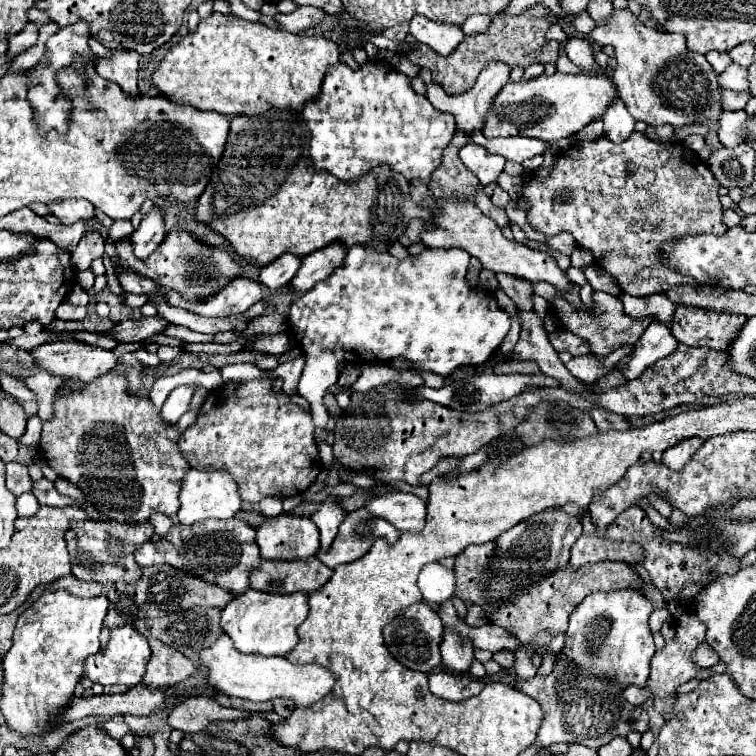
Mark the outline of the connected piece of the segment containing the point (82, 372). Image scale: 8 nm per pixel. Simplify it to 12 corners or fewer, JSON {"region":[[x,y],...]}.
{"region":[[44,343],[30,355],[48,373],[94,381],[118,363],[86,343]]}

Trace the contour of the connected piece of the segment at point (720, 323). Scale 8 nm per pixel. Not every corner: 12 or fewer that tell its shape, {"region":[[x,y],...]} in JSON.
{"region":[[676,309],[680,343],[726,351],[746,317]]}

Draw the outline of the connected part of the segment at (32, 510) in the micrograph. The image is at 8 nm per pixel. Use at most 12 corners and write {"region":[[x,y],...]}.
{"region":[[32,493],[16,499],[18,517],[36,515],[40,509]]}

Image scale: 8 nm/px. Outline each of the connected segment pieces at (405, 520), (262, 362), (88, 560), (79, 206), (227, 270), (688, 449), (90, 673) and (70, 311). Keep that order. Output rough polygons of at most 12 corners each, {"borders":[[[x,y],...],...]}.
{"borders":[[[392,491],[366,501],[364,509],[398,531],[424,527],[426,503]],[[260,355],[254,365],[260,369],[276,369],[278,355]],[[84,519],[66,531],[72,575],[136,581],[148,521]],[[84,199],[46,203],[60,223],[94,217],[94,205]],[[174,227],[148,259],[130,237],[116,265],[186,299],[208,299],[242,277],[232,247]],[[700,437],[676,443],[664,451],[662,461],[670,469],[682,469],[704,443]],[[132,623],[84,661],[104,687],[134,687],[146,673],[150,645]],[[62,303],[56,317],[64,321],[82,321],[88,307]]]}

